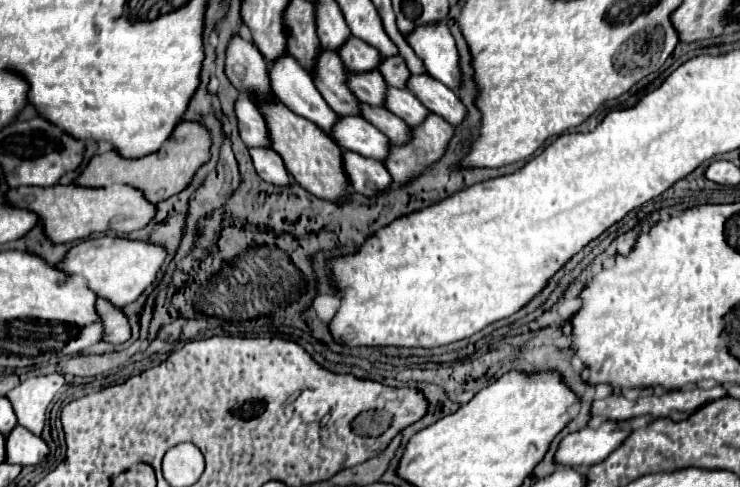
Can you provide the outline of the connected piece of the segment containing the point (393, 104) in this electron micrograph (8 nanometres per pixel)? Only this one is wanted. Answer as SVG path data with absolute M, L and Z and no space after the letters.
M388 90L388 106L386 110L400 116L410 126L420 126L426 116L430 116L428 108L408 90Z

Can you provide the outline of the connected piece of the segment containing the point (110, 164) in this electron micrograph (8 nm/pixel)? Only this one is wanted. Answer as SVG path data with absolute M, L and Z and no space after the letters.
M184 120L180 122L180 126L176 126L176 134L172 136L172 142L164 144L154 154L130 160L120 156L116 150L108 150L104 154L94 156L86 166L86 170L82 172L82 176L76 180L76 184L110 186L116 182L124 182L136 186L138 190L144 190L152 202L162 202L174 194L180 194L192 182L196 170L210 160L210 148L212 148L210 130L200 122Z

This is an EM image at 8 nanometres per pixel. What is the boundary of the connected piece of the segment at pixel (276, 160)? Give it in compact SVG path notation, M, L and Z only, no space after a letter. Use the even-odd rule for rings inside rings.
M250 150L250 156L254 160L254 168L256 168L258 176L264 182L270 182L270 184L282 186L282 188L292 184L292 176L288 174L282 158L274 150Z

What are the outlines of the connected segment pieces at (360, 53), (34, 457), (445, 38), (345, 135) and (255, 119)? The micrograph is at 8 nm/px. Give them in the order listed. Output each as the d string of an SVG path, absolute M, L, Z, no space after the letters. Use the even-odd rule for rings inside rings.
M350 38L344 46L344 50L340 50L340 58L344 58L344 64L348 66L348 72L352 74L366 74L366 72L374 72L380 68L382 64L382 54L366 44L360 38Z
M16 426L16 430L12 430L12 434L8 436L6 462L20 464L20 466L38 464L48 456L48 452L50 452L50 448L40 436L32 434L24 426Z
M440 22L440 26L420 26L420 30L416 30L416 34L408 34L406 40L424 62L424 68L432 78L440 80L454 92L460 90L460 54L456 40L444 22Z
M344 116L336 128L336 144L342 150L364 154L366 158L386 160L390 142L388 138L362 116Z
M240 96L236 102L236 118L238 118L238 128L240 128L240 138L244 140L248 148L270 148L272 146L266 118L254 102Z

